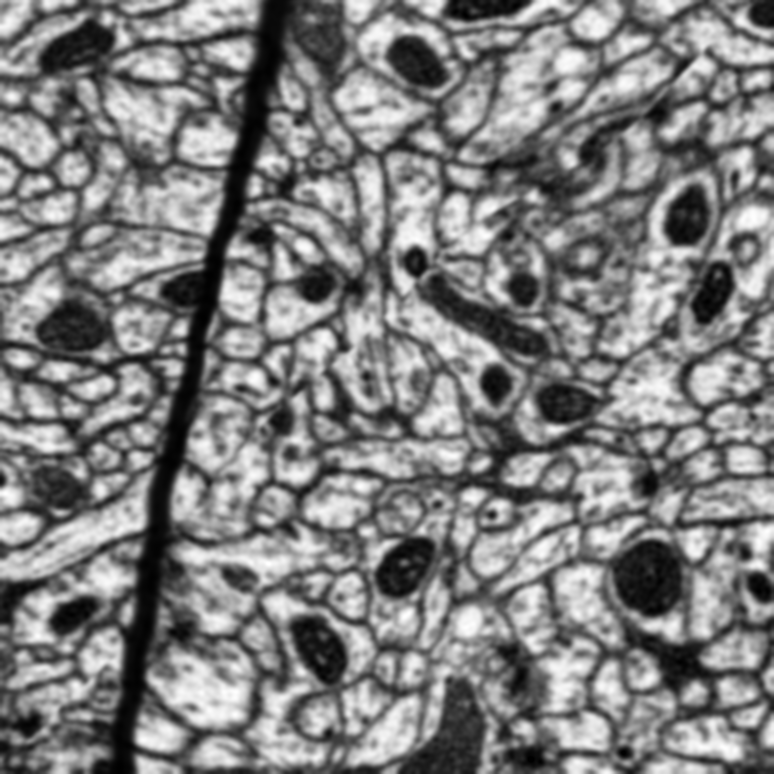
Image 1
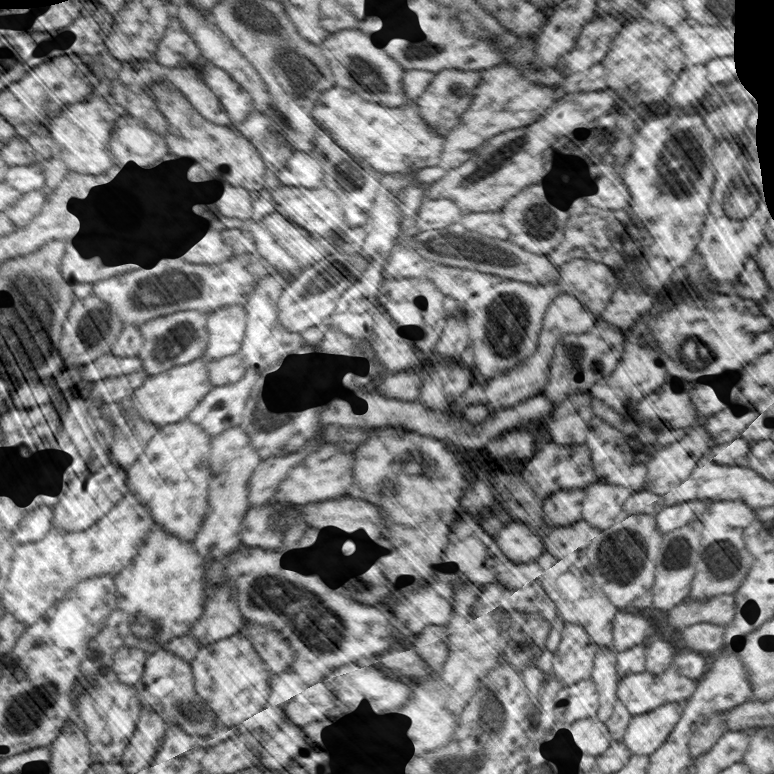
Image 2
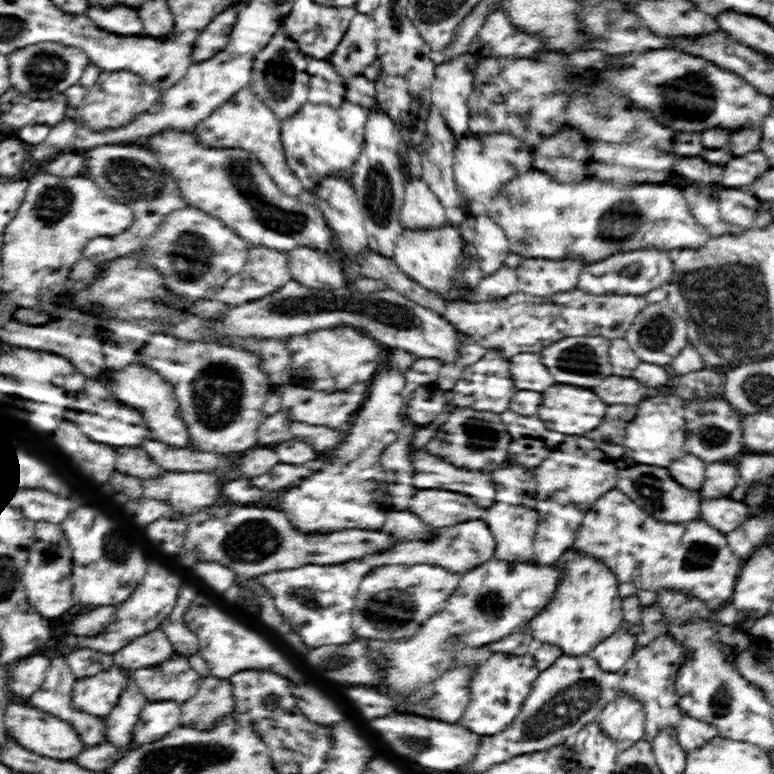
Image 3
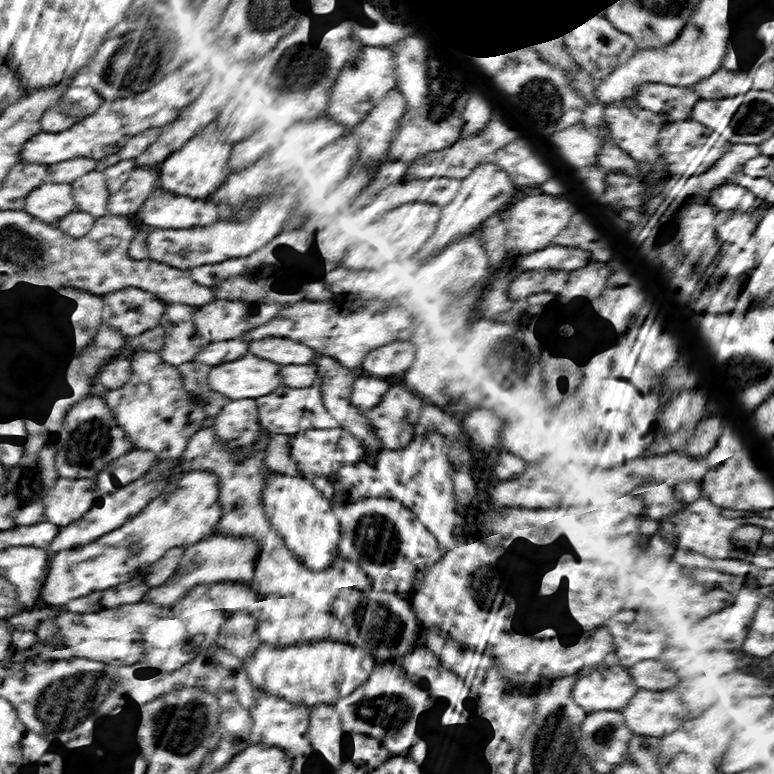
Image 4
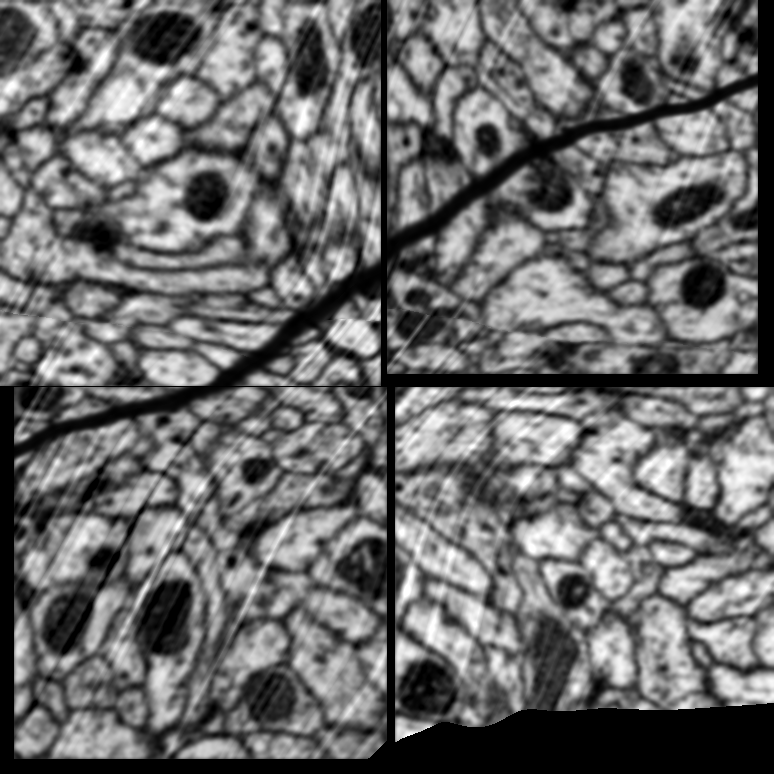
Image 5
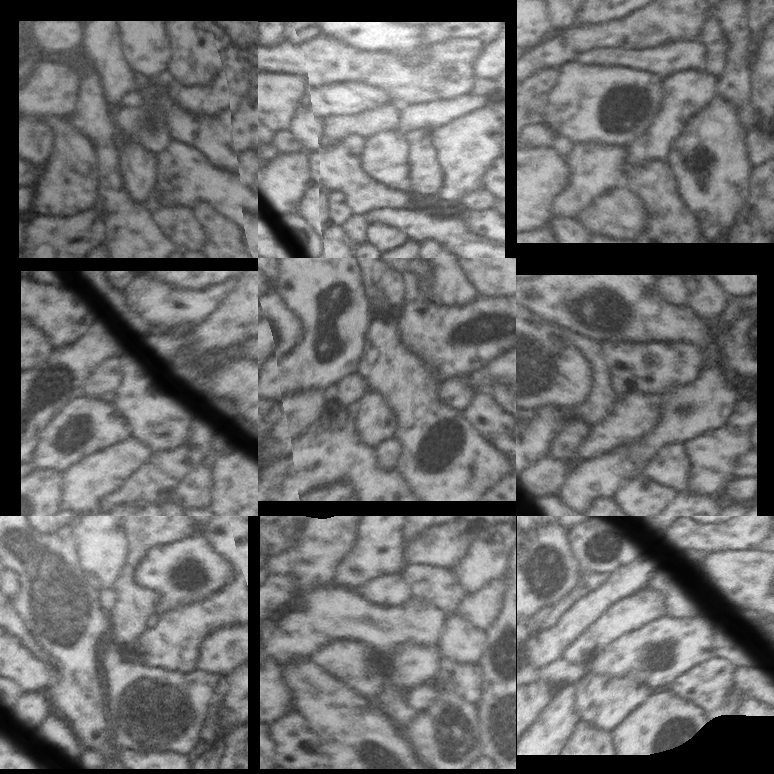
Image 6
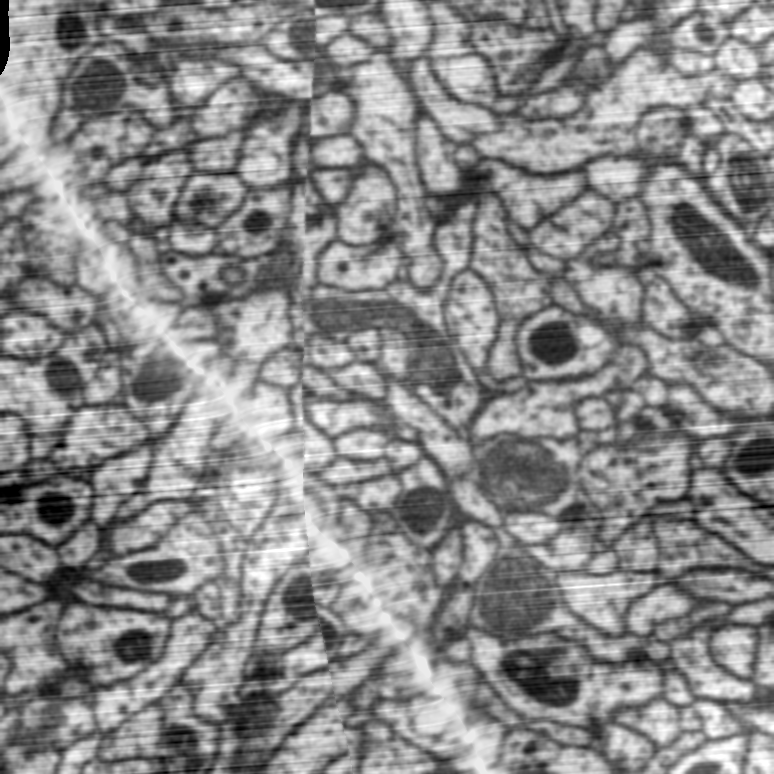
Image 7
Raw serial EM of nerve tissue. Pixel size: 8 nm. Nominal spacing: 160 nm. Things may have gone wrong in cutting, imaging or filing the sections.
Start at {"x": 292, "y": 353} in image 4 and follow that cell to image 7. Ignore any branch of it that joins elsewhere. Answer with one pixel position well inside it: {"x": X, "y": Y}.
{"x": 314, "y": 449}

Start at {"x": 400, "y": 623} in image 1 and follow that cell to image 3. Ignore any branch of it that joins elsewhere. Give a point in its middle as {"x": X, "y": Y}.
{"x": 343, "y": 495}

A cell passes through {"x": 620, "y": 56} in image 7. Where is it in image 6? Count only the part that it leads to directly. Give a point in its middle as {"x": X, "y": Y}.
{"x": 255, "y": 125}

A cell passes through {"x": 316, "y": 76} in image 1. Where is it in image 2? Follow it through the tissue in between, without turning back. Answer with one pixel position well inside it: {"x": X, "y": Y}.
{"x": 292, "y": 69}

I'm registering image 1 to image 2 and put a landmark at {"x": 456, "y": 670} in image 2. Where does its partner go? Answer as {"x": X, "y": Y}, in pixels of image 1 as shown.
{"x": 436, "y": 678}

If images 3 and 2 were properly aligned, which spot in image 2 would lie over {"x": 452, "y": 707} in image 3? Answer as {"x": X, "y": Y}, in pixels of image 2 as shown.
{"x": 293, "y": 683}

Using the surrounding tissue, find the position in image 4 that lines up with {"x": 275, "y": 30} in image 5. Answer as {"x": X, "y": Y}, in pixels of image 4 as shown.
{"x": 408, "y": 82}

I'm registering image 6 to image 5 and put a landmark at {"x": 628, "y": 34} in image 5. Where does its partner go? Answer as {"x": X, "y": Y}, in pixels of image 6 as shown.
{"x": 455, "y": 695}

